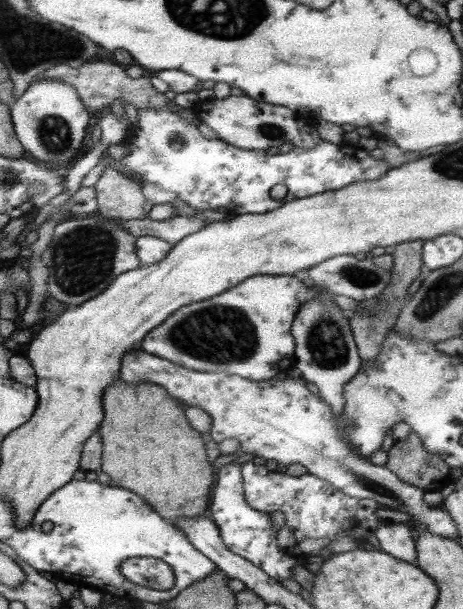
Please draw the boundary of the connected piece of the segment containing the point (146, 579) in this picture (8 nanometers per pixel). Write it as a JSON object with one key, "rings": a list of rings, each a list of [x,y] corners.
{"rings":[[[133,557],[123,566],[125,577],[142,587],[167,591],[176,587],[176,572],[158,558]]]}

